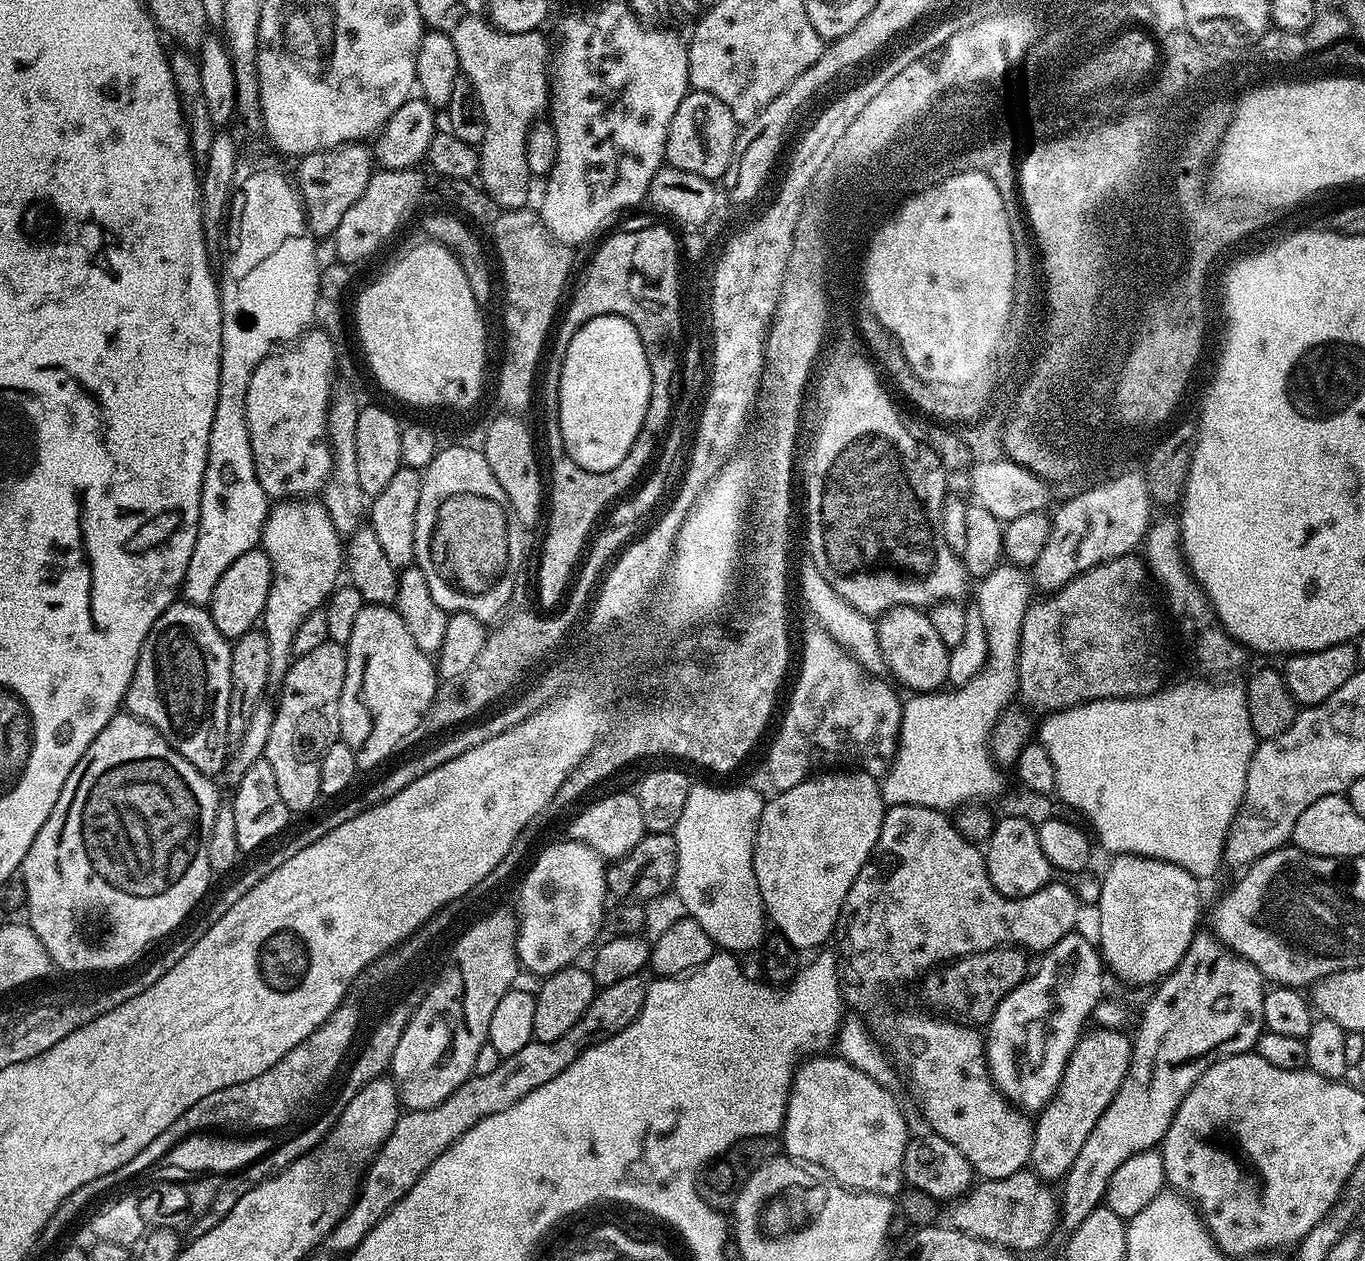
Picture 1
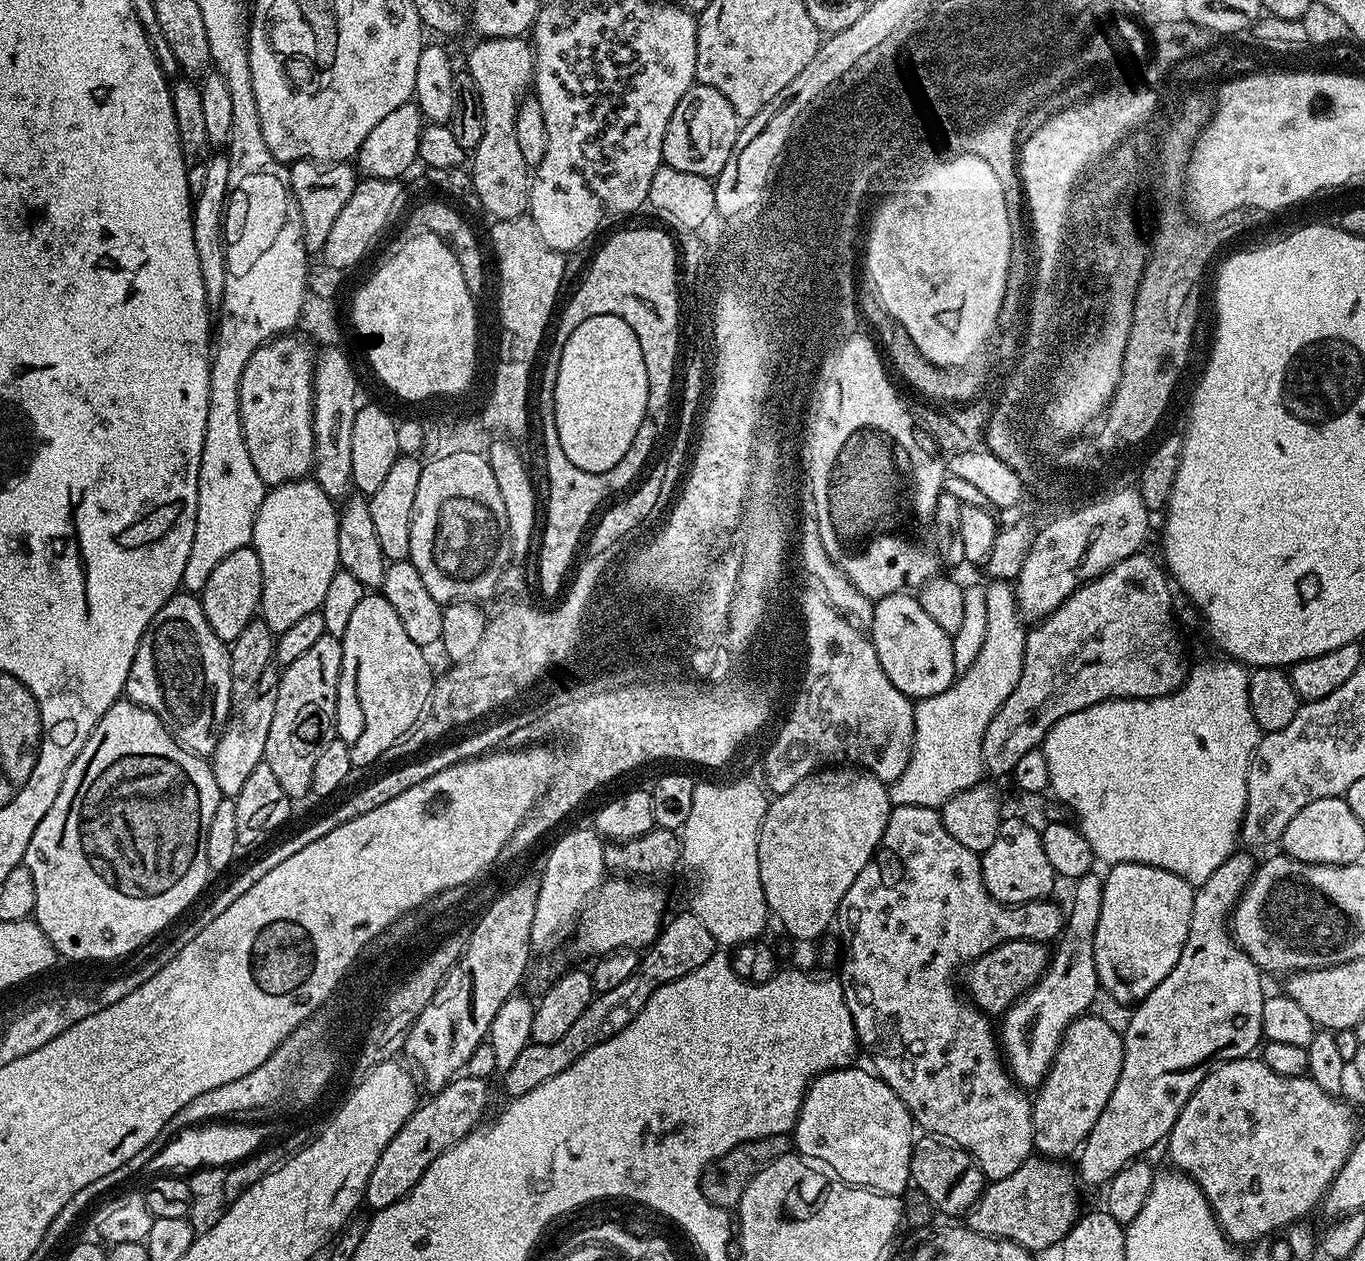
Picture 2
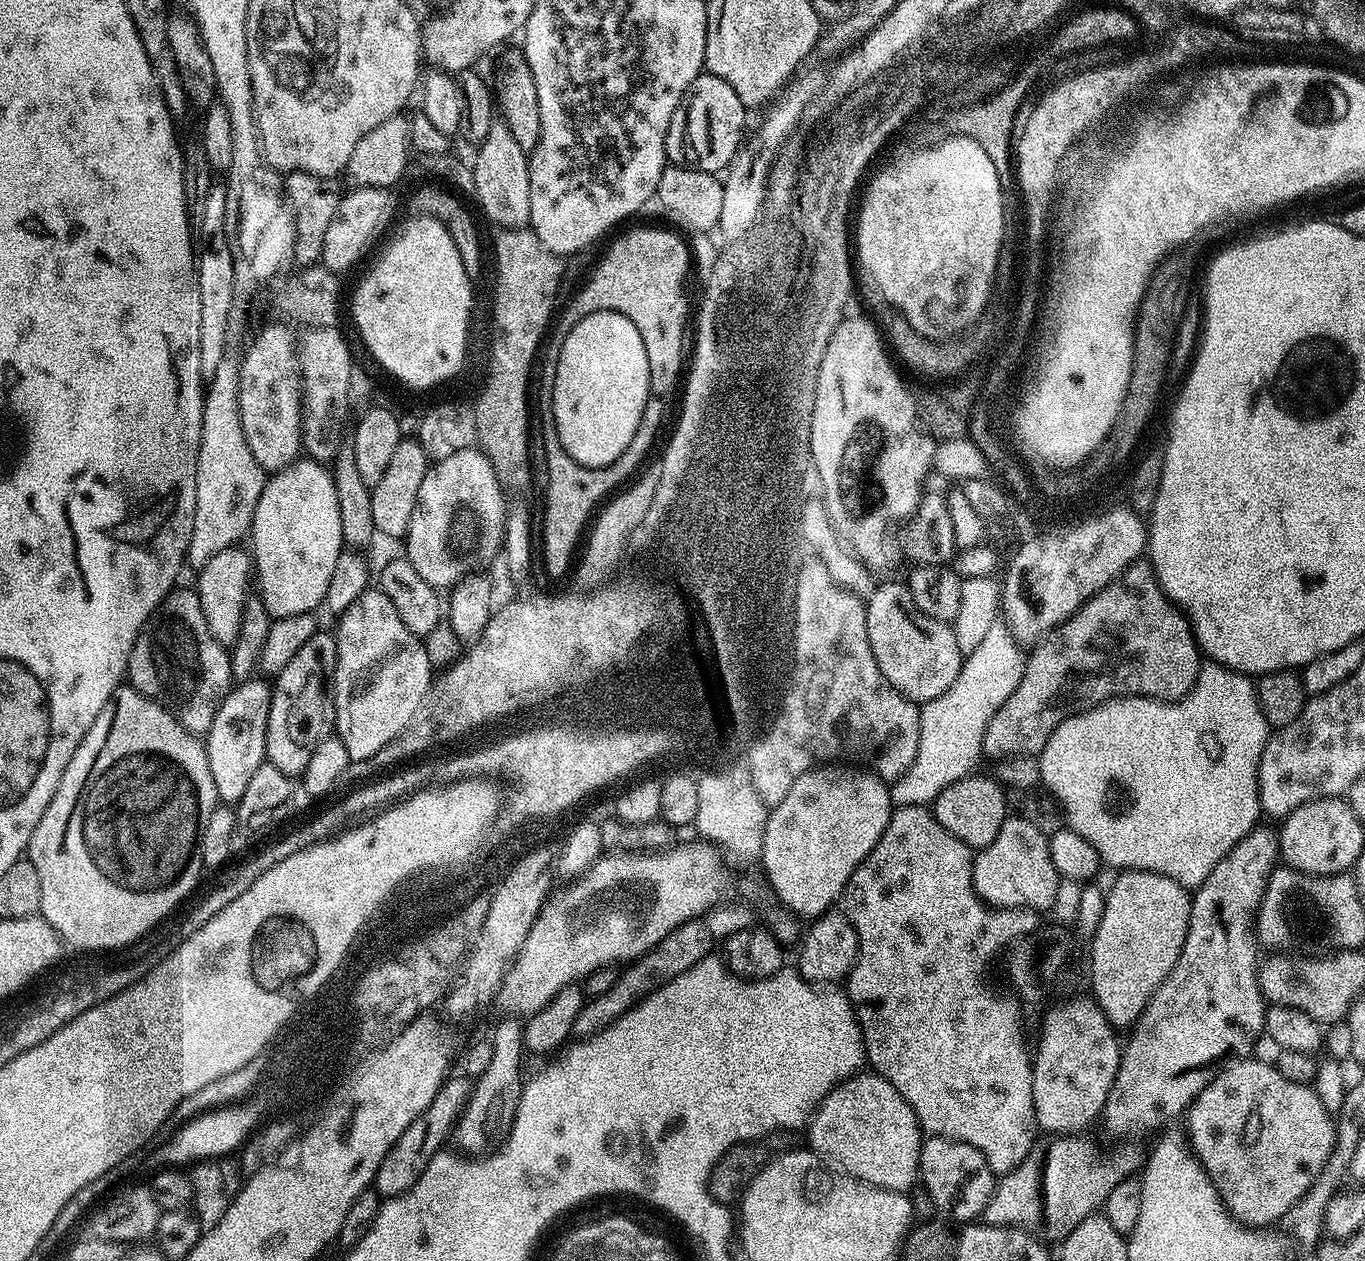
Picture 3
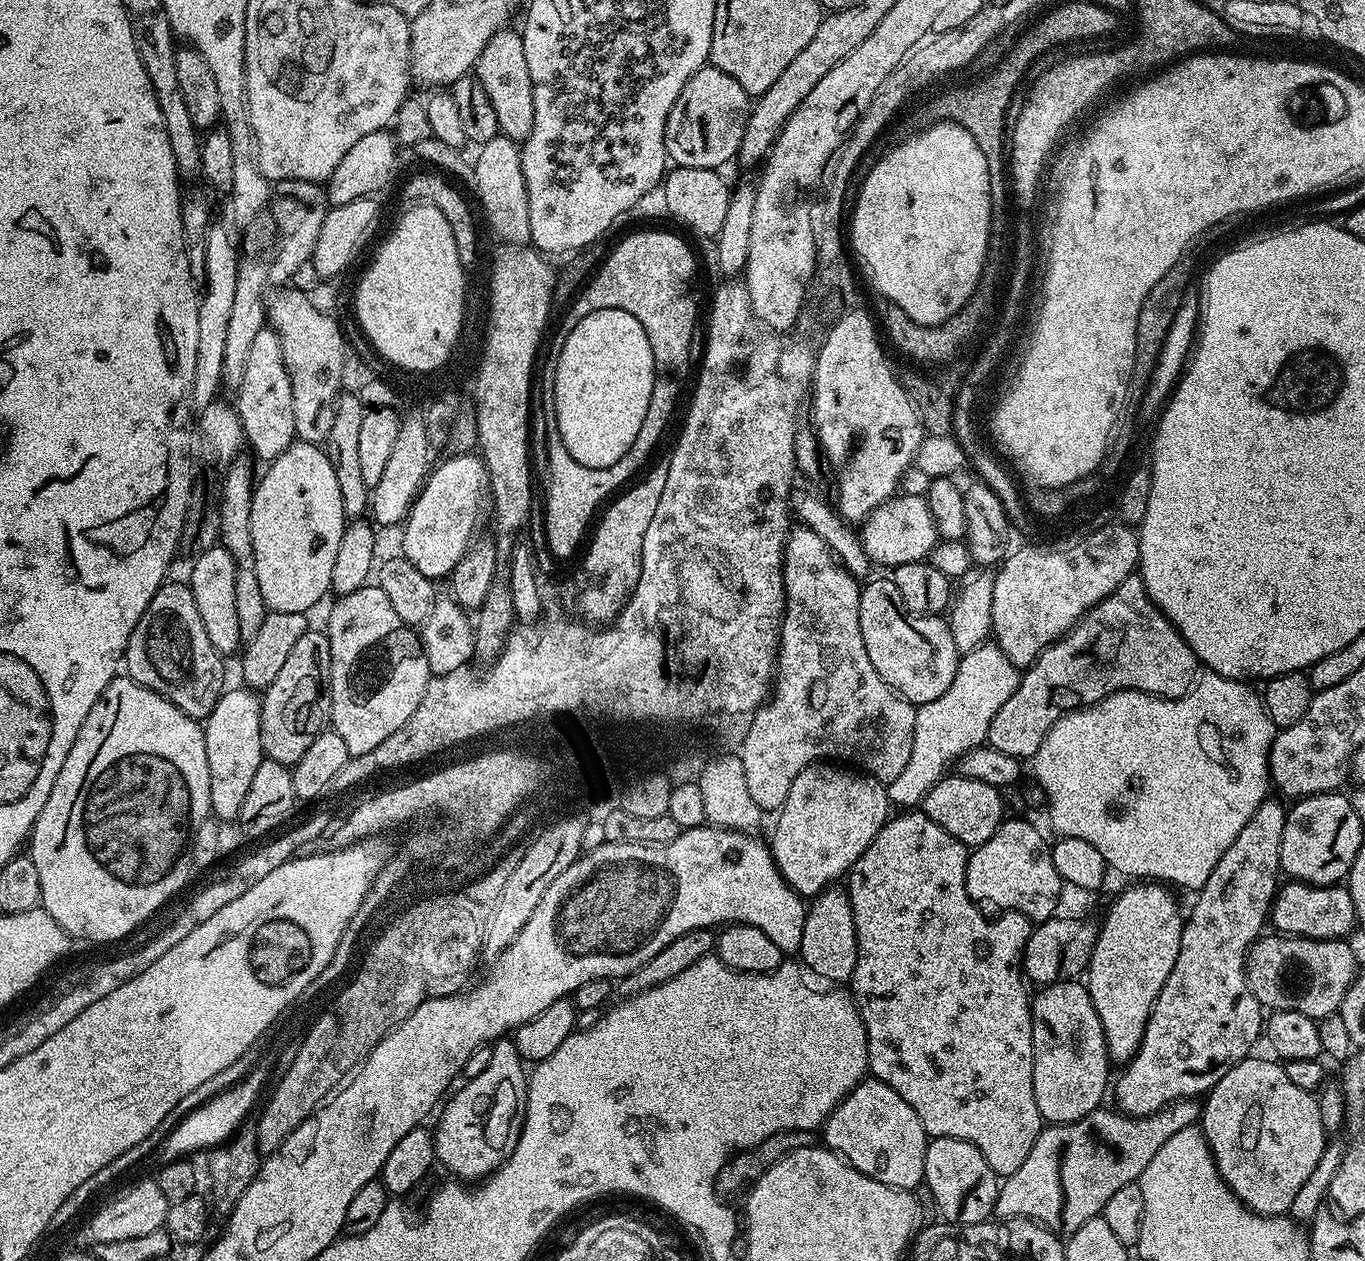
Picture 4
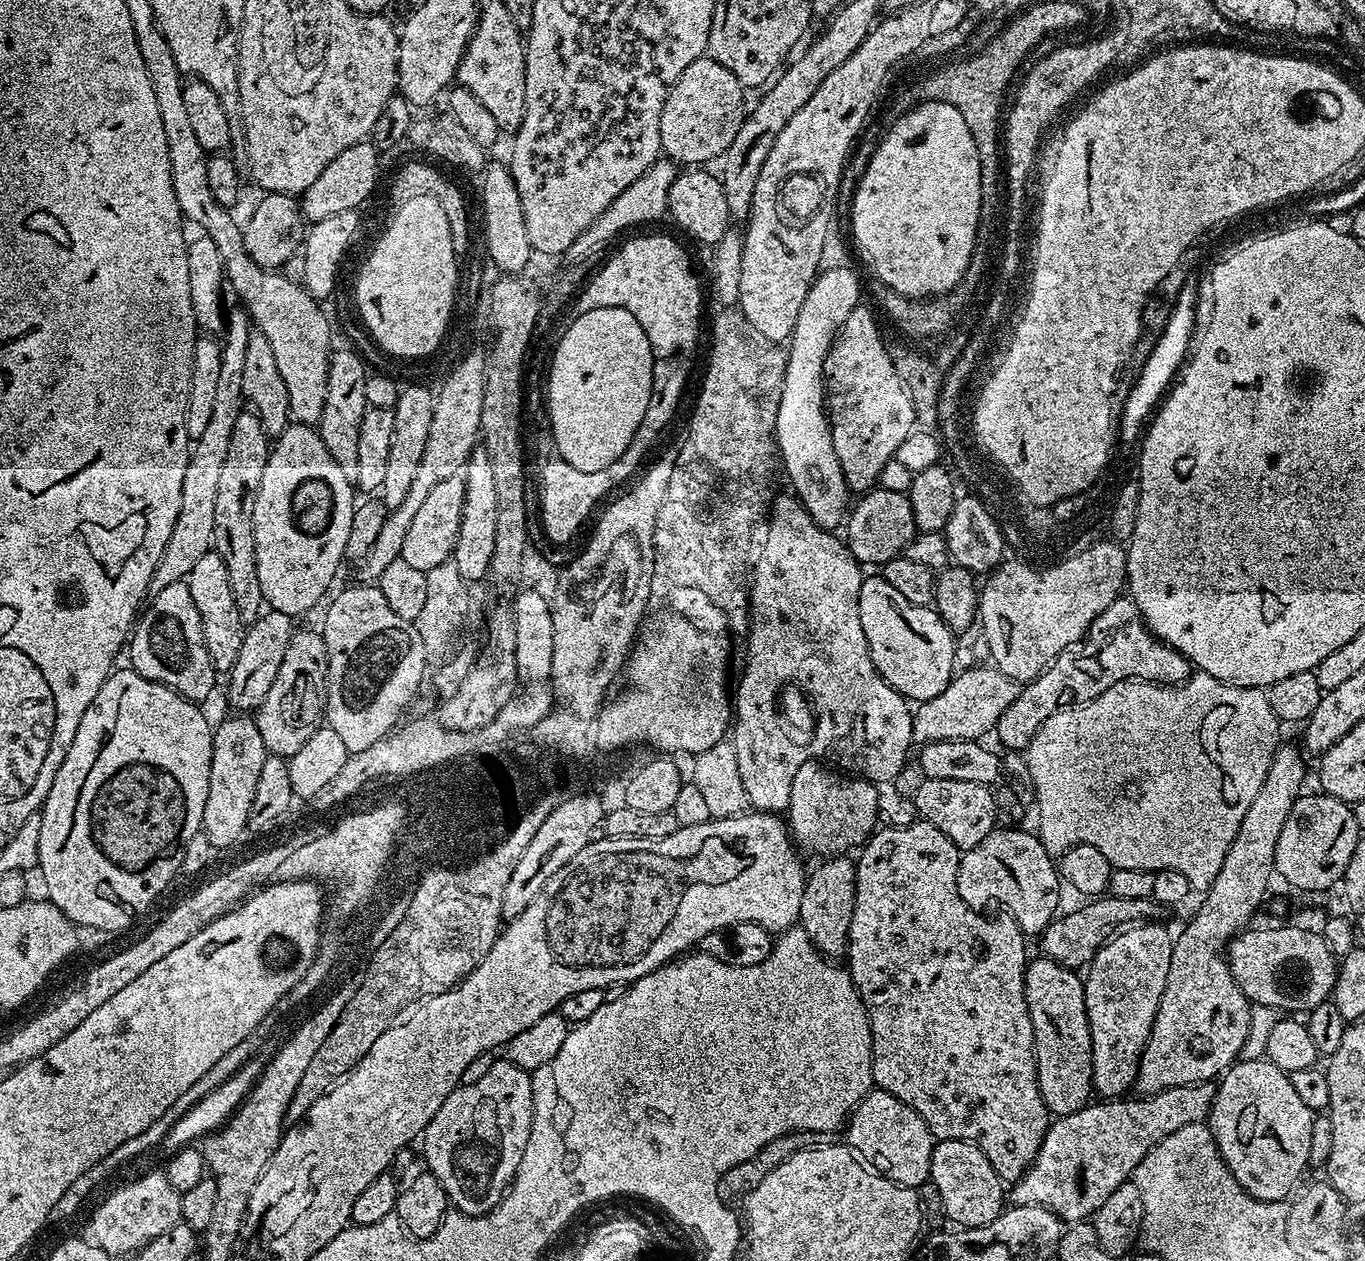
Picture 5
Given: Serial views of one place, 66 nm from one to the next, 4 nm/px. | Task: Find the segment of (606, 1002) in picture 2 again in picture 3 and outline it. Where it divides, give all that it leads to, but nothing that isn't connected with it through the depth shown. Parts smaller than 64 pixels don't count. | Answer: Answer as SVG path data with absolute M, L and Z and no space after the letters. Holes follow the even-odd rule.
M697 918L690 922L682 922L682 926L678 926L678 930L672 930L670 934L666 934L666 938L662 938L662 942L658 942L658 946L650 949L645 956L631 961L617 975L614 986L610 986L610 990L606 990L606 994L591 997L585 1003L574 1022L572 1036L587 1038L605 1032L621 1016L633 1011L636 1005L641 1004L647 996L654 994L662 986L674 982L674 978L678 978L678 974L686 974L686 970L690 970L690 966L698 966L698 962L713 955L712 944L714 944L714 938L703 919Z

